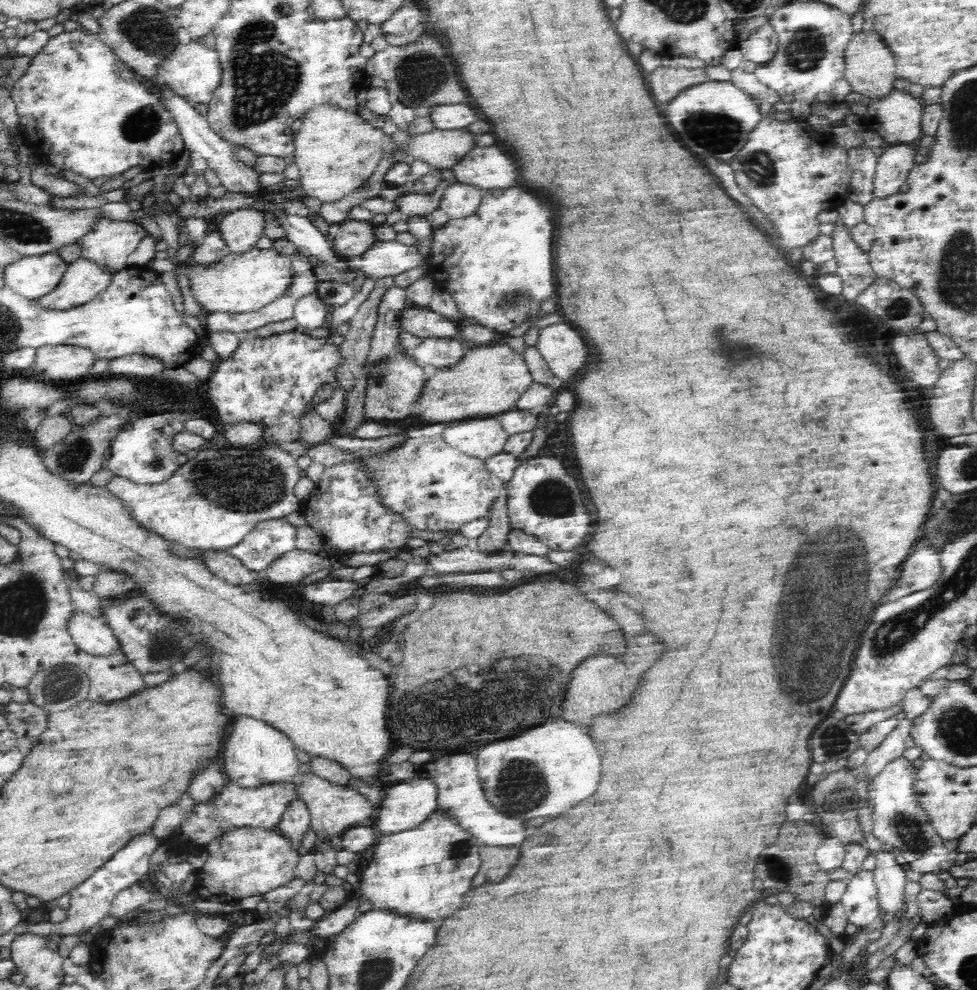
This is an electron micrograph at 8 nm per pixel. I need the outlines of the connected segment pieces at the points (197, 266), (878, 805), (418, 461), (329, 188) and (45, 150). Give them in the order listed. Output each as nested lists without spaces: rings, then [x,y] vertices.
[[[252,247],[246,252],[230,251],[215,261],[202,263],[190,257],[183,262],[190,294],[204,314],[242,314],[261,309],[285,291],[289,283],[290,261],[276,248]]]
[[[900,757],[888,764],[873,780],[874,820],[873,831],[884,846],[898,851],[901,861],[909,870],[920,874],[935,871],[945,874],[949,868],[950,851],[946,849],[944,840],[929,826],[923,810],[917,807],[911,798],[913,772],[916,770],[912,762]]]
[[[416,432],[393,451],[384,451],[364,459],[378,477],[384,503],[402,511],[418,530],[457,531],[465,522],[486,519],[490,501],[499,493],[503,485],[503,480],[488,472],[485,460],[472,458],[450,448],[439,436],[422,436]]]
[[[318,104],[296,120],[292,159],[300,171],[305,196],[334,202],[356,190],[370,178],[383,160],[384,132],[352,110],[338,104]]]
[[[58,30],[17,80],[11,98],[20,117],[24,144],[31,154],[42,157],[60,171],[72,172],[88,182],[110,182],[136,166],[149,170],[163,163],[169,165],[185,147],[175,120],[161,100],[132,75],[112,48],[92,33]]]

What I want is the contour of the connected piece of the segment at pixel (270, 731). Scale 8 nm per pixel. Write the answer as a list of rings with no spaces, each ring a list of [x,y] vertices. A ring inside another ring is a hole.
[[[240,714],[230,722],[222,744],[222,762],[229,778],[240,785],[288,783],[300,764],[297,751],[294,741],[279,728],[250,714]]]

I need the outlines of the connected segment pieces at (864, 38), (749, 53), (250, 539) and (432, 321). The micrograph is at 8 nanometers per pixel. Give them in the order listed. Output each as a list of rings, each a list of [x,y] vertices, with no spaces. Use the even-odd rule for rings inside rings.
[[[864,31],[852,33],[844,49],[845,79],[854,92],[866,98],[884,98],[894,89],[894,54],[878,32]]]
[[[768,22],[759,26],[745,39],[741,39],[738,49],[744,59],[762,64],[768,62],[776,54],[778,41],[778,33]]]
[[[284,520],[260,522],[242,542],[230,548],[230,553],[240,558],[248,570],[262,576],[280,556],[297,550],[295,530]]]
[[[406,305],[397,312],[395,319],[398,321],[400,331],[410,332],[414,336],[454,335],[467,341],[460,334],[461,326],[458,323],[444,318],[430,308]]]

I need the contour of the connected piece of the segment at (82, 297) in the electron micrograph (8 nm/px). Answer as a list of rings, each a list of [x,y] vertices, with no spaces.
[[[79,257],[68,264],[60,282],[48,294],[30,299],[29,303],[46,312],[64,312],[92,300],[108,284],[111,276]]]

